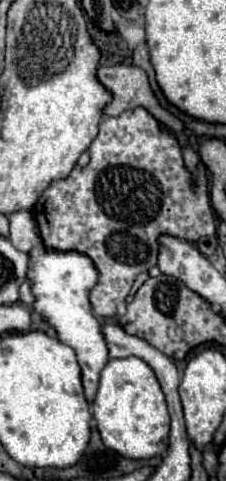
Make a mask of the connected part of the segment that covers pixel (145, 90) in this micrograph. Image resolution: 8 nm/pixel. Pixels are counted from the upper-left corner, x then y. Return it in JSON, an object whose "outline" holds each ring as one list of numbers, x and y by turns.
{"outline":[[108,66,98,70,98,80,114,94,112,102,104,108,104,114,118,116,124,112,124,108,136,108,144,106,158,122,162,122,166,128,180,132,184,130,184,124,180,118,172,116,166,108,160,106,158,98,154,96,148,76,138,66]]}

